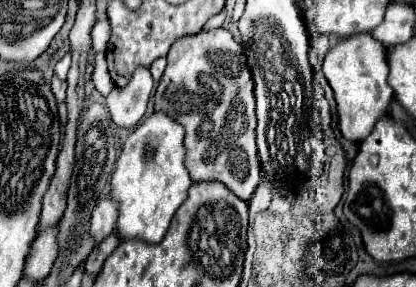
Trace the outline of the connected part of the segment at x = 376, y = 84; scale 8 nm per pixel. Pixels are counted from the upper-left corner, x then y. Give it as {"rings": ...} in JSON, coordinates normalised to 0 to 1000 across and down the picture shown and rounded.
{"rings":[[[889,115],[846,122],[841,136],[817,136],[779,206],[779,261],[803,310],[813,359],[813,436],[827,484],[865,498],[889,470],[899,429],[925,401],[942,352],[947,317],[933,303],[933,171],[909,150]]]}

